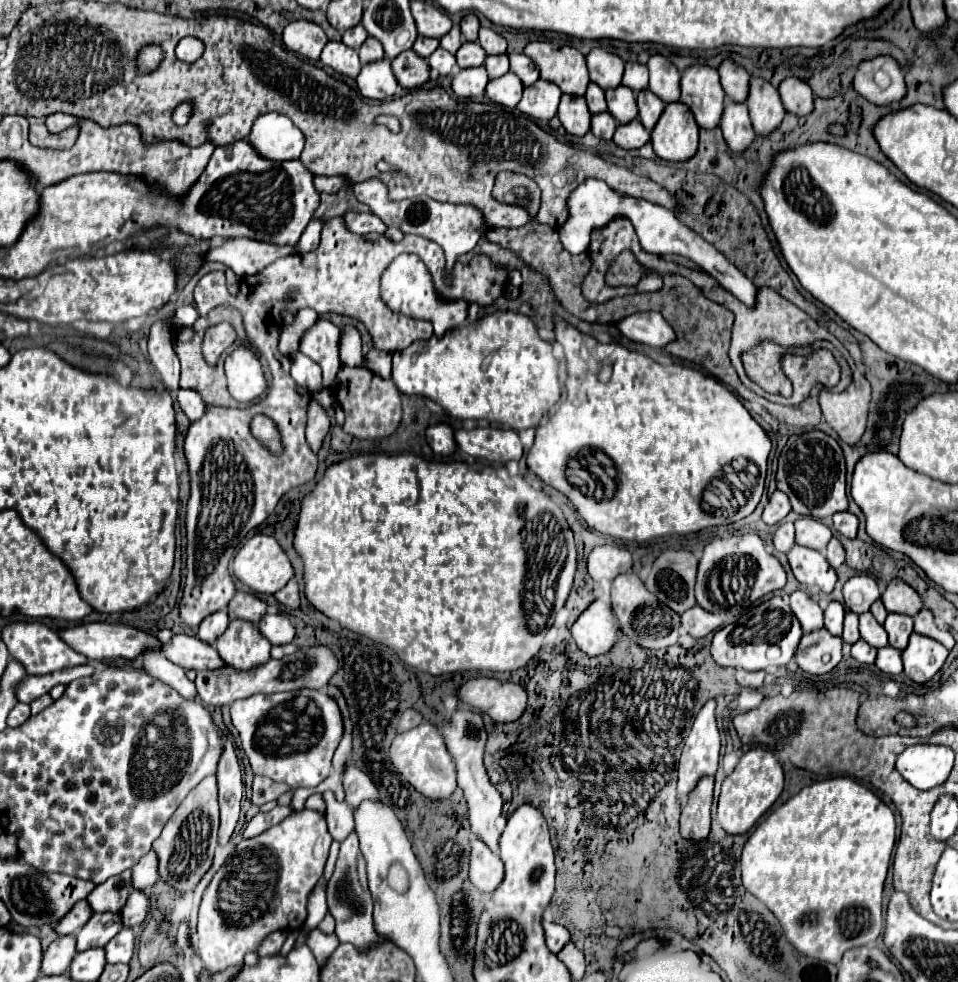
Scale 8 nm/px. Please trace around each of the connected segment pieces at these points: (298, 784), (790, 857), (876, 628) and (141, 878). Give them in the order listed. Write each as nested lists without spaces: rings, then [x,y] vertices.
[[[302,688],[302,690],[278,692],[270,696],[258,694],[258,696],[250,696],[244,700],[236,700],[230,706],[230,716],[232,716],[234,728],[240,734],[242,748],[250,760],[254,774],[268,776],[274,782],[286,782],[292,790],[302,788],[302,786],[314,788],[328,778],[332,756],[344,734],[344,722],[342,722],[342,714],[340,714],[336,700],[330,698],[326,692]]]
[[[848,776],[830,777],[828,780],[820,780],[820,782],[814,782],[806,788],[802,788],[796,796],[792,796],[788,802],[784,802],[780,808],[776,808],[772,814],[768,814],[756,826],[756,830],[752,832],[752,836],[748,838],[748,842],[744,844],[744,850],[742,850],[742,860],[740,860],[742,862],[742,884],[752,896],[758,896],[758,900],[770,908],[770,912],[782,924],[788,942],[794,944],[794,948],[798,948],[798,952],[802,952],[804,956],[810,956],[810,958],[830,962],[830,964],[840,964],[842,954],[846,950],[856,948],[856,946],[864,946],[868,942],[874,942],[878,938],[878,934],[882,932],[882,928],[884,928],[882,888],[884,888],[886,872],[888,872],[888,866],[890,866],[890,856],[892,856],[894,842],[896,842],[896,820],[894,820],[892,810],[872,790],[858,784],[855,779]]]
[[[864,612],[858,618],[860,618],[858,628],[860,628],[862,640],[866,640],[874,648],[884,648],[888,644],[888,636],[886,636],[886,630],[882,628],[882,624],[878,624],[870,612]]]
[[[148,852],[136,866],[132,866],[132,886],[134,890],[150,892],[156,880],[158,880],[158,860],[154,860],[154,852]]]

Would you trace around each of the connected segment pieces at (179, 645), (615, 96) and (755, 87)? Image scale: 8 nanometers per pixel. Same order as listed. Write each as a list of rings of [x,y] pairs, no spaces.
[[[176,634],[170,644],[162,646],[162,652],[168,660],[182,666],[184,670],[200,672],[224,666],[224,660],[214,646],[186,634]]]
[[[618,86],[614,90],[608,90],[606,100],[608,100],[608,112],[616,118],[618,124],[628,124],[638,116],[636,98],[634,92],[630,92],[630,88]]]
[[[762,78],[750,80],[750,96],[746,100],[746,106],[750,110],[752,126],[758,136],[768,136],[774,132],[786,114],[778,90]]]

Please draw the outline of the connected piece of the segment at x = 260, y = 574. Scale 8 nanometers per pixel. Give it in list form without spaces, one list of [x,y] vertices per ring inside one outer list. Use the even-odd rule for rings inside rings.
[[[256,534],[236,554],[234,574],[256,594],[276,594],[294,576],[294,568],[274,536]]]

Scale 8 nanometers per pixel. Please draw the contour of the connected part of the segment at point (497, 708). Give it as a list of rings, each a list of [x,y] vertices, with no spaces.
[[[472,678],[460,688],[460,700],[474,710],[486,712],[494,722],[518,720],[528,704],[528,694],[520,684],[500,682],[496,678]]]

